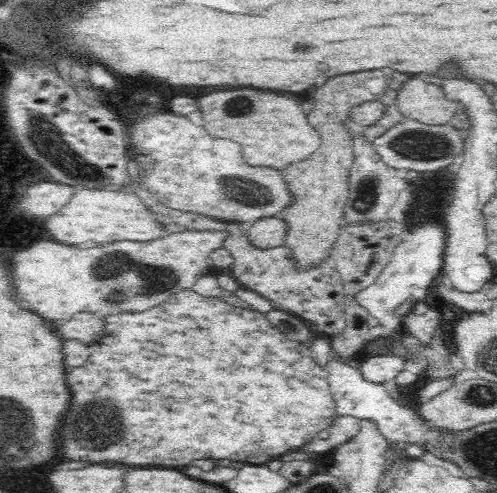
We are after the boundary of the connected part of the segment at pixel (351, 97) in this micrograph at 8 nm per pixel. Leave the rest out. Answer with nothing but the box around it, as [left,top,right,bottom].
[280,71,386,266]

